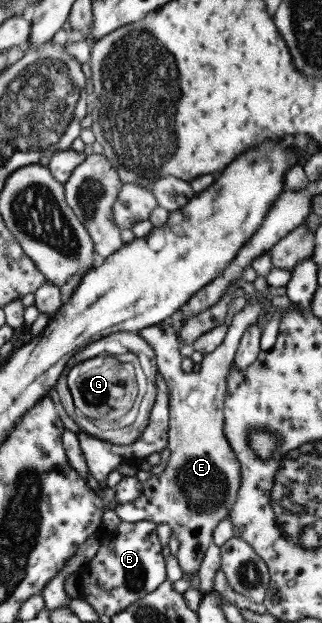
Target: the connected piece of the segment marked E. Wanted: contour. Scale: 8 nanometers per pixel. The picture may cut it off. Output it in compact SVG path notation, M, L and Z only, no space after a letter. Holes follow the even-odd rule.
M257 292L256 298L249 298L237 312L226 330L223 342L218 348L204 356L197 372L185 373L179 363L179 352L171 354L171 330L165 321L142 328L139 337L154 350L156 370L166 382L168 395L167 444L169 457L165 469L148 477L141 483L140 496L131 503L117 504L114 513L120 522L142 520L163 523L170 526L179 543L175 559L183 578L196 574L201 560L211 542L211 531L218 522L225 519L236 497L240 483L239 463L223 434L223 403L226 391L226 376L243 336L245 327L257 323L261 307L266 303ZM167 492L181 492L185 500L185 518L179 522L179 506L167 506Z

